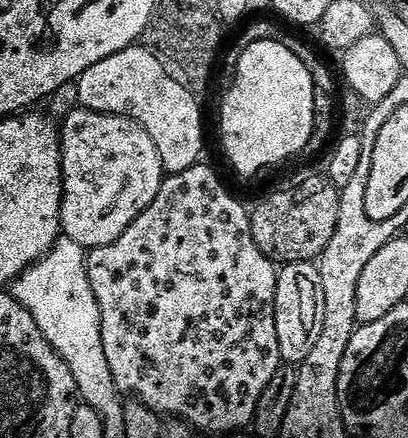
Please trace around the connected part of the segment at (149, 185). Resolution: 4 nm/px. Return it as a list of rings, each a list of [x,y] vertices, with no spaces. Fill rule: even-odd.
[[[76,108],[59,126],[61,136],[61,229],[64,237],[86,248],[106,246],[123,236],[129,225],[155,200],[167,177],[155,140],[133,118]]]

